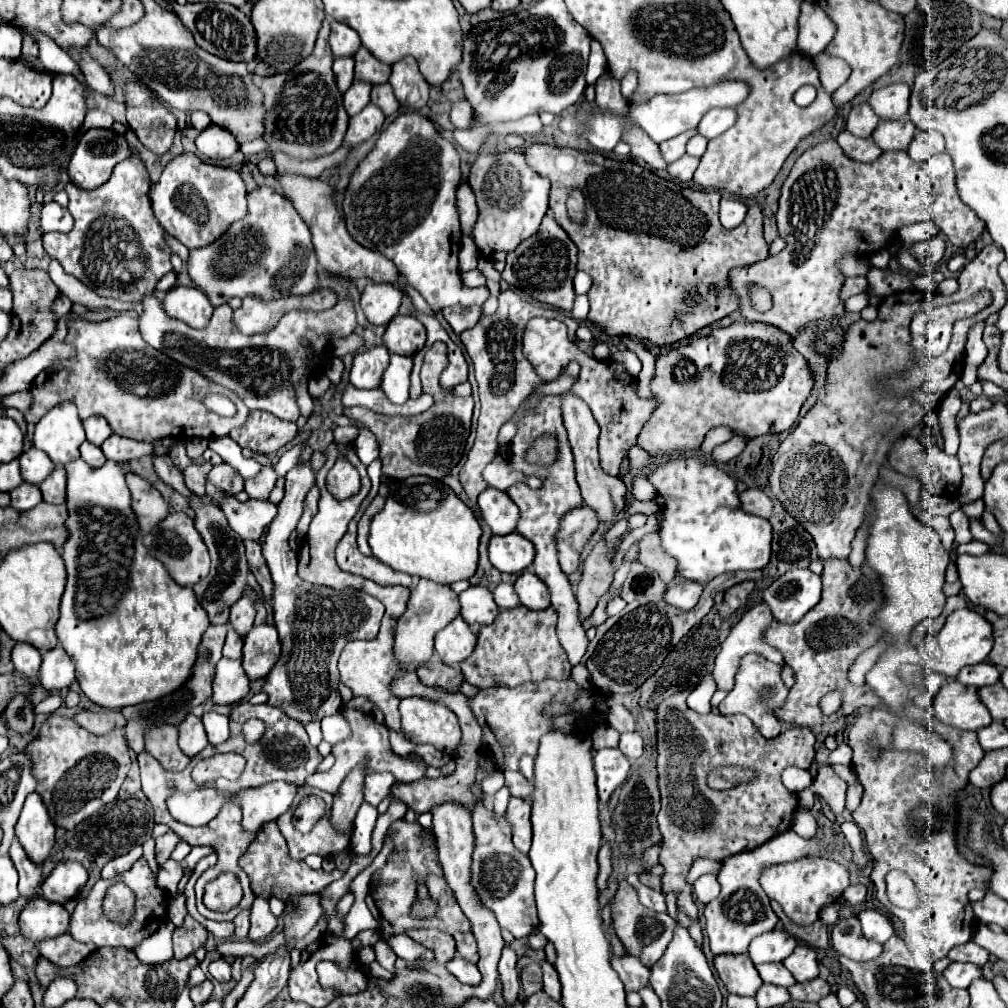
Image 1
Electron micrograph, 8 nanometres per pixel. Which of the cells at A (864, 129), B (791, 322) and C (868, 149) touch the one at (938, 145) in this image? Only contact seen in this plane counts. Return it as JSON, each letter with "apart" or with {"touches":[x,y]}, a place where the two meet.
{"A":"apart","B":{"touches":[923,161]},"C":"apart"}

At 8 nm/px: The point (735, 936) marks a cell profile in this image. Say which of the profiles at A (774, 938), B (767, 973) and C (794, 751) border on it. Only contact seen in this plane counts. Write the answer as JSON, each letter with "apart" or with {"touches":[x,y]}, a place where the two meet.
{"A":{"touches":[759,935]},"B":"apart","C":{"touches":[758,846]}}

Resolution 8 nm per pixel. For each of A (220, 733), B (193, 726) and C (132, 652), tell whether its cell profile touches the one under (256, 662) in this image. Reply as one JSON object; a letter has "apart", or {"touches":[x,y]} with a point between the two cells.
{"A":"apart","B":"apart","C":"apart"}

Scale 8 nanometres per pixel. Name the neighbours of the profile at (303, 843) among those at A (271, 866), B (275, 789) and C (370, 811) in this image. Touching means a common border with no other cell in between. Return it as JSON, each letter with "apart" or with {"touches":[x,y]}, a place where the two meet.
{"A":{"touches":[286,843]},"B":{"touches":[284,812]},"C":{"touches":[350,839]}}

